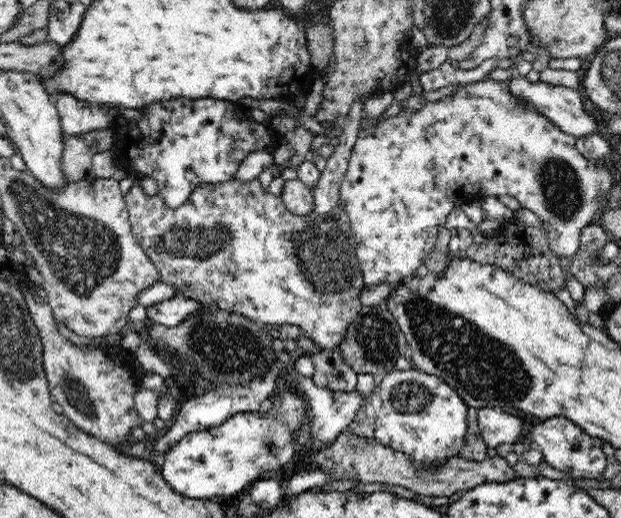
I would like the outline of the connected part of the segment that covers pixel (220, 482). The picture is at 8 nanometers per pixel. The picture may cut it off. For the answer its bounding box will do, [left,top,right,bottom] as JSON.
[159,387,311,500]

